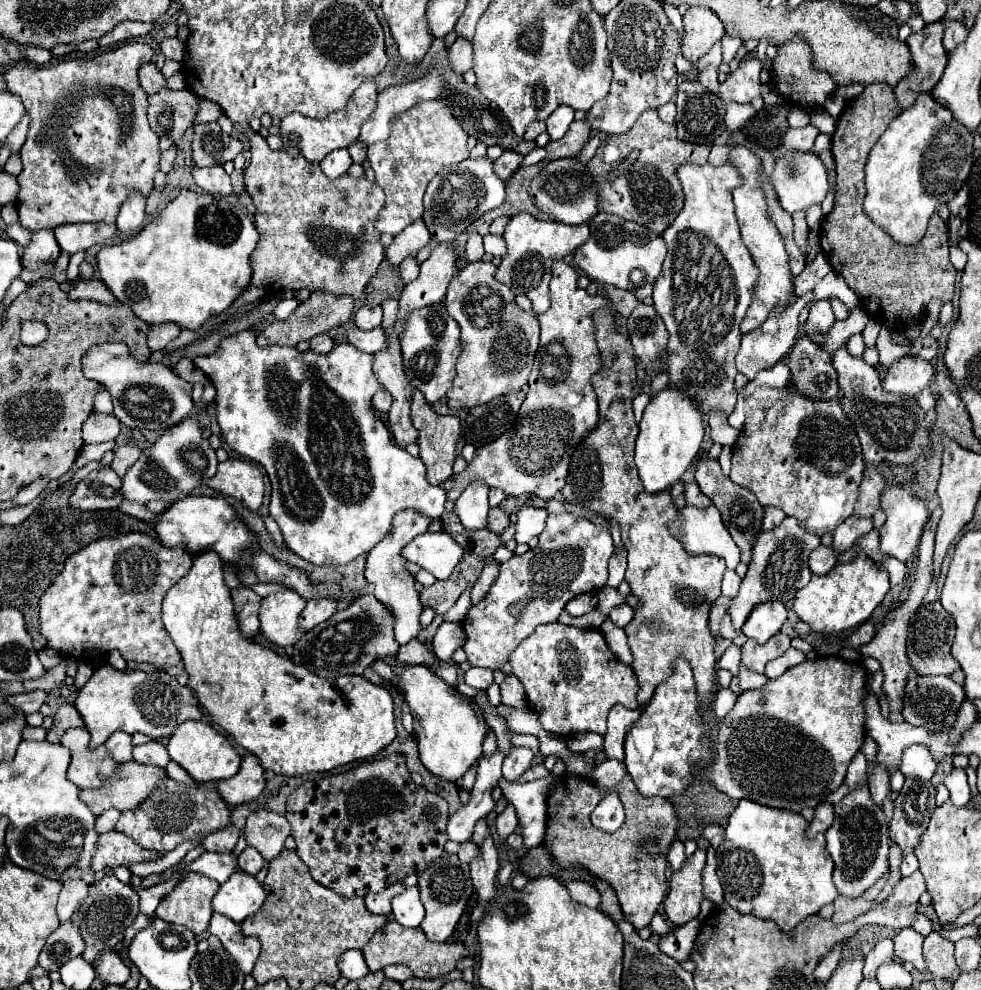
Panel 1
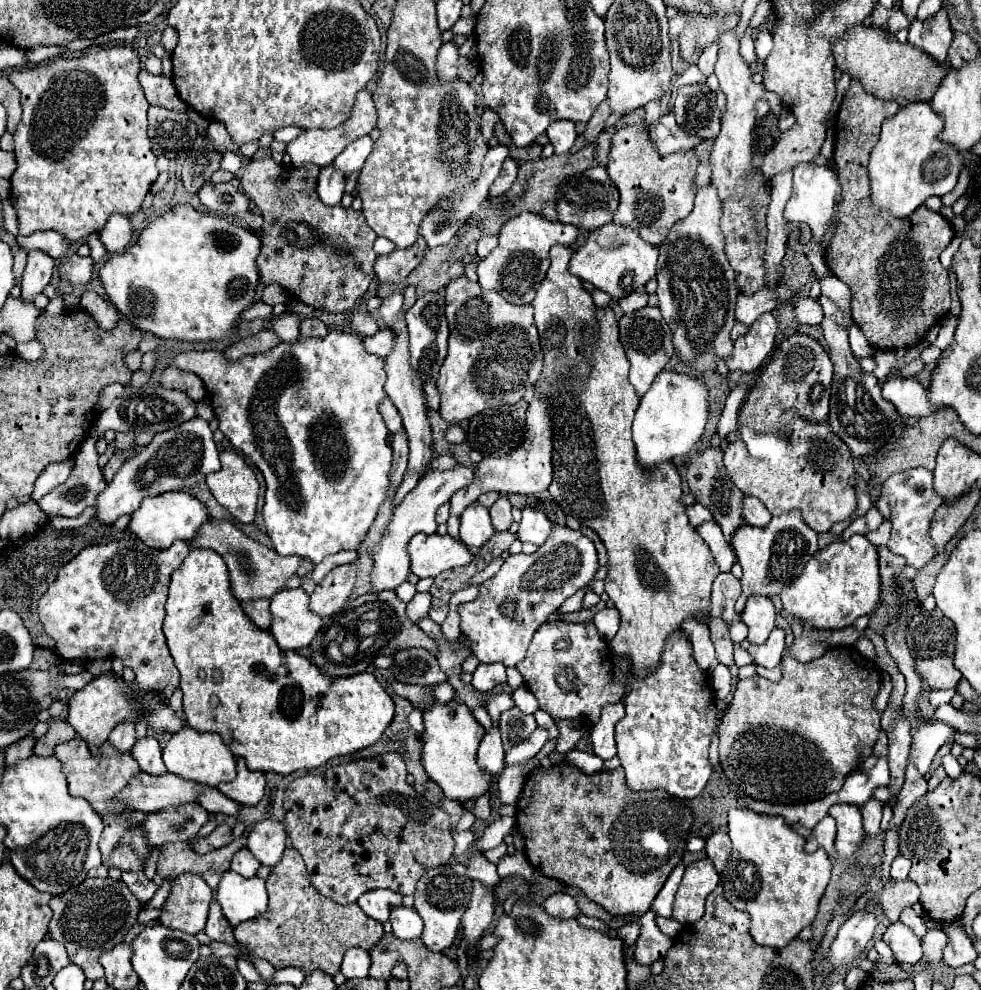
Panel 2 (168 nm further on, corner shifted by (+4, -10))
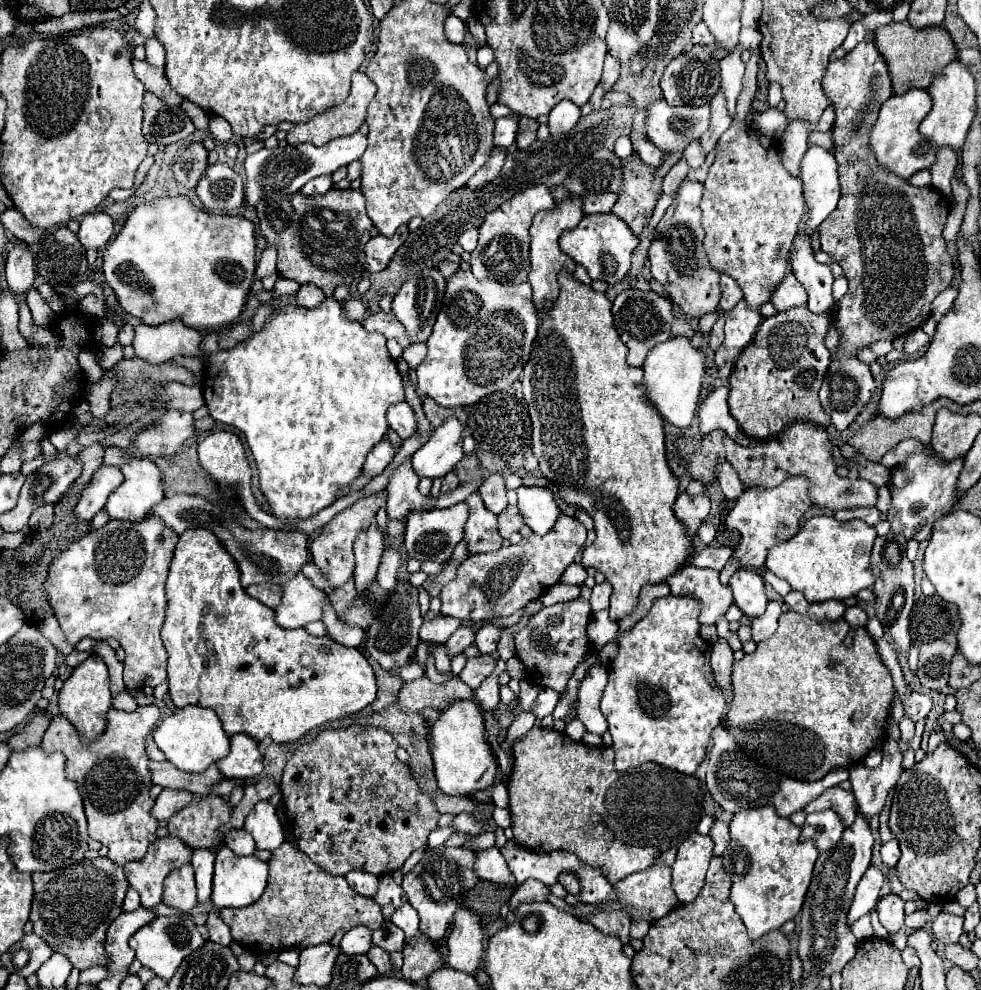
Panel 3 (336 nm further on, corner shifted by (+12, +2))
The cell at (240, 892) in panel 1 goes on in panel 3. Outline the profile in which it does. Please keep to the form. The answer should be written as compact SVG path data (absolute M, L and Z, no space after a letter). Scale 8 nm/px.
M220 848L216 852L216 864L214 864L214 884L212 884L212 902L214 908L246 908L254 904L264 888L268 878L268 864L260 862L254 856L236 856L230 848Z

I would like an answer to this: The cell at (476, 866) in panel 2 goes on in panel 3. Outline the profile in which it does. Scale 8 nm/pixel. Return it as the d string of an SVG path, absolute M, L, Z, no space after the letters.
M496 846L476 852L474 872L480 880L490 880L496 884L516 884L512 872L508 870L508 864L504 862L504 858Z

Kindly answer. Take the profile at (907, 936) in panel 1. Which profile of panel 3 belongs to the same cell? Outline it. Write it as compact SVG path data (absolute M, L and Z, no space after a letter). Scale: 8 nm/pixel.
M888 894L878 902L878 918L882 926L888 930L888 934L904 932L906 936L912 934L912 930L904 928L904 900L896 894Z

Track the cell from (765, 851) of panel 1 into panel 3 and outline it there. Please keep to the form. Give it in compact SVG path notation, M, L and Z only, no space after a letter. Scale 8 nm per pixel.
M746 808L730 822L730 846L722 854L724 872L732 880L730 900L746 924L750 938L760 938L794 920L802 910L818 848L812 840L800 842L800 828L788 818L780 818L776 808Z

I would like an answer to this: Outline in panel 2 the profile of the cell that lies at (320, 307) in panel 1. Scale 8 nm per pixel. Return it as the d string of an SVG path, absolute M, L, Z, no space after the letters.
M266 328L266 330L260 330L258 334L238 340L236 344L230 344L224 350L224 356L228 360L236 360L236 358L248 356L248 354L262 354L262 352L274 348L276 344L280 344L280 338L276 336L276 332L272 328Z

